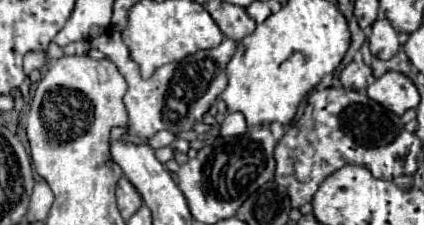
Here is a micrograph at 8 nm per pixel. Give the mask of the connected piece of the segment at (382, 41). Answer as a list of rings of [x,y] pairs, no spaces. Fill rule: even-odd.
[[[378,18],[372,24],[372,36],[368,38],[370,52],[380,60],[388,60],[398,52],[398,32],[386,18]]]

